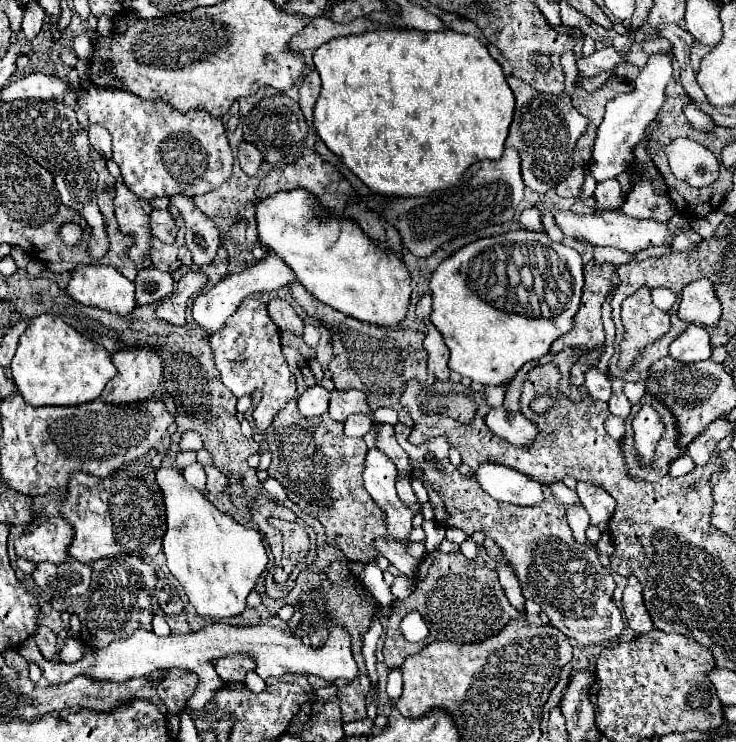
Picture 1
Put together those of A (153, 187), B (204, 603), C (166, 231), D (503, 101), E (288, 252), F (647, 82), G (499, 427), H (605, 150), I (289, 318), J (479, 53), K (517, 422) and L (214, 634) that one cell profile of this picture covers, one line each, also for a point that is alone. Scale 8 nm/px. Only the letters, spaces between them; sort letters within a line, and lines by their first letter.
A
B
C
D J
E
F H
G K
I
L

